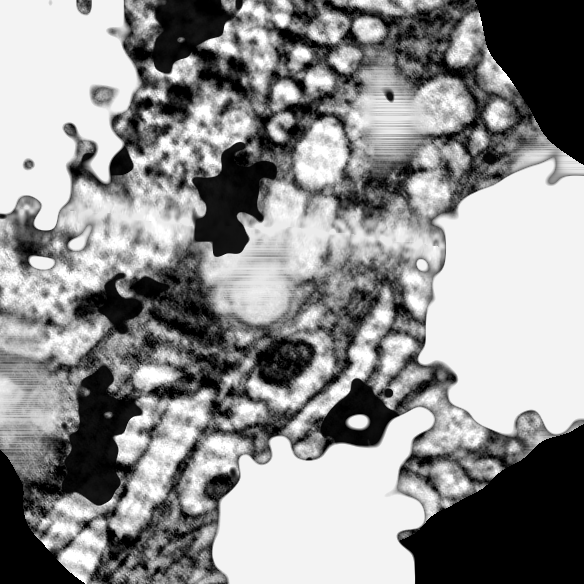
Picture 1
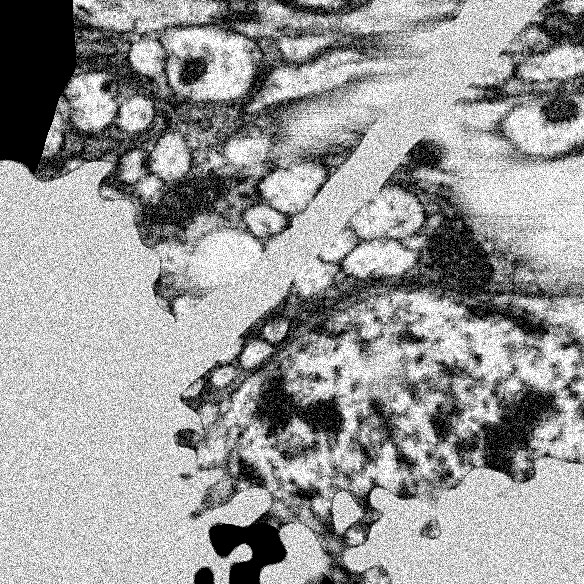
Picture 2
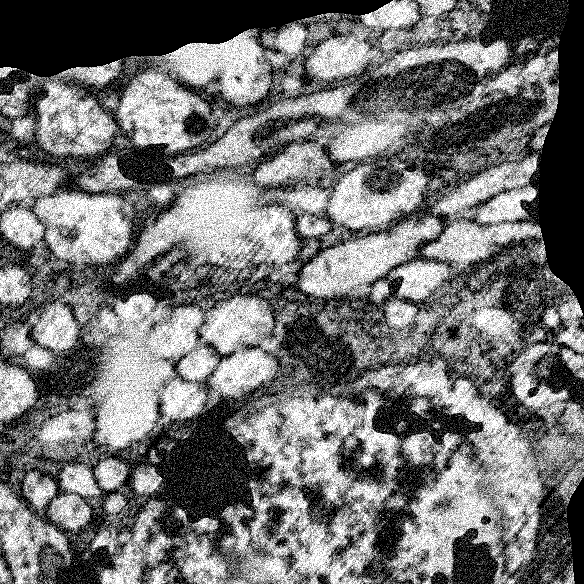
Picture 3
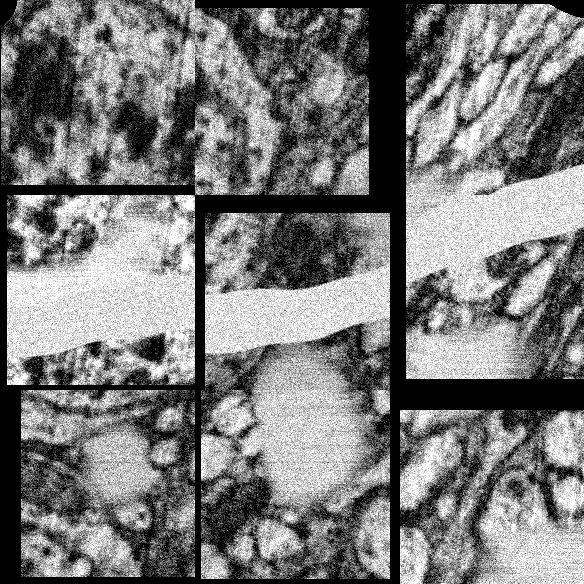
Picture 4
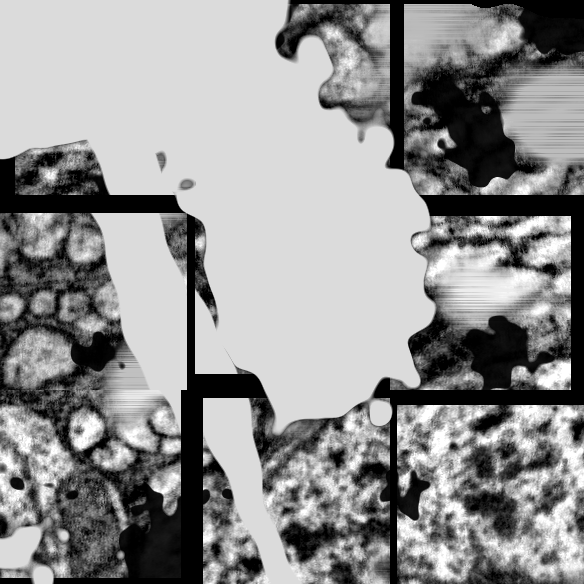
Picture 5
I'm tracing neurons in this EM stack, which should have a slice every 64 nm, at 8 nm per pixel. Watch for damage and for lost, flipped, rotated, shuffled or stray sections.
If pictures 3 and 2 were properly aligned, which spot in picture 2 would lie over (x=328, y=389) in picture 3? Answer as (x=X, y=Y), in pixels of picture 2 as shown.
(x=455, y=297)

